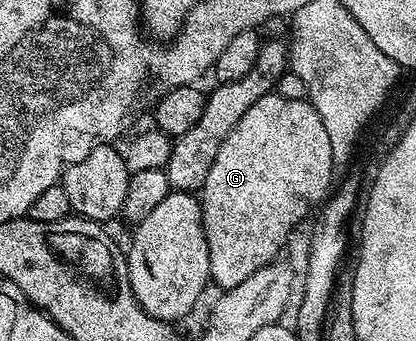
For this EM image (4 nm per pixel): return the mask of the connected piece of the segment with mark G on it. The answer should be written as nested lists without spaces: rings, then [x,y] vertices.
[[[275,92],[255,100],[255,104],[243,112],[243,120],[231,128],[231,136],[223,140],[223,148],[219,148],[219,156],[215,156],[215,164],[211,164],[211,172],[207,172],[207,180],[199,191],[210,279],[218,282],[222,291],[227,291],[243,284],[247,276],[274,261],[284,248],[289,233],[305,217],[310,217],[309,205],[325,202],[334,185],[333,173],[331,136],[327,136],[319,112],[315,112],[308,100],[287,100]]]

